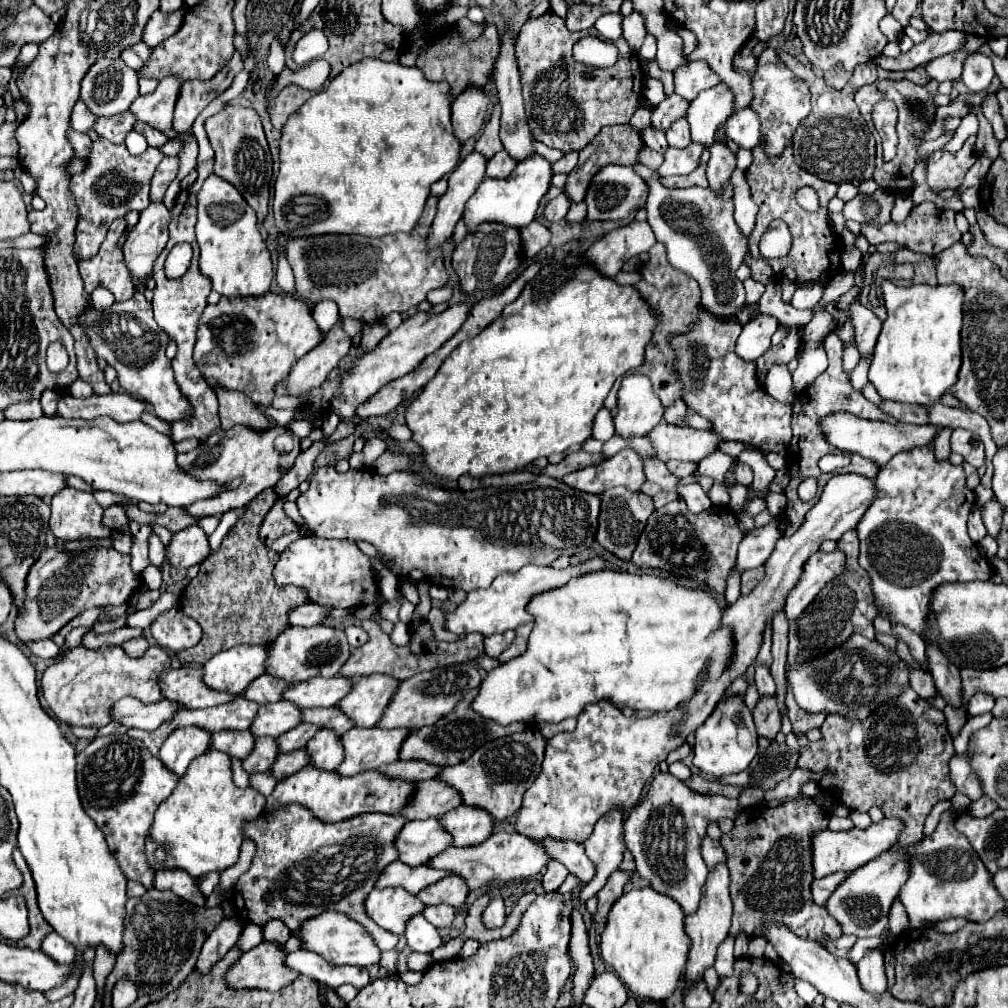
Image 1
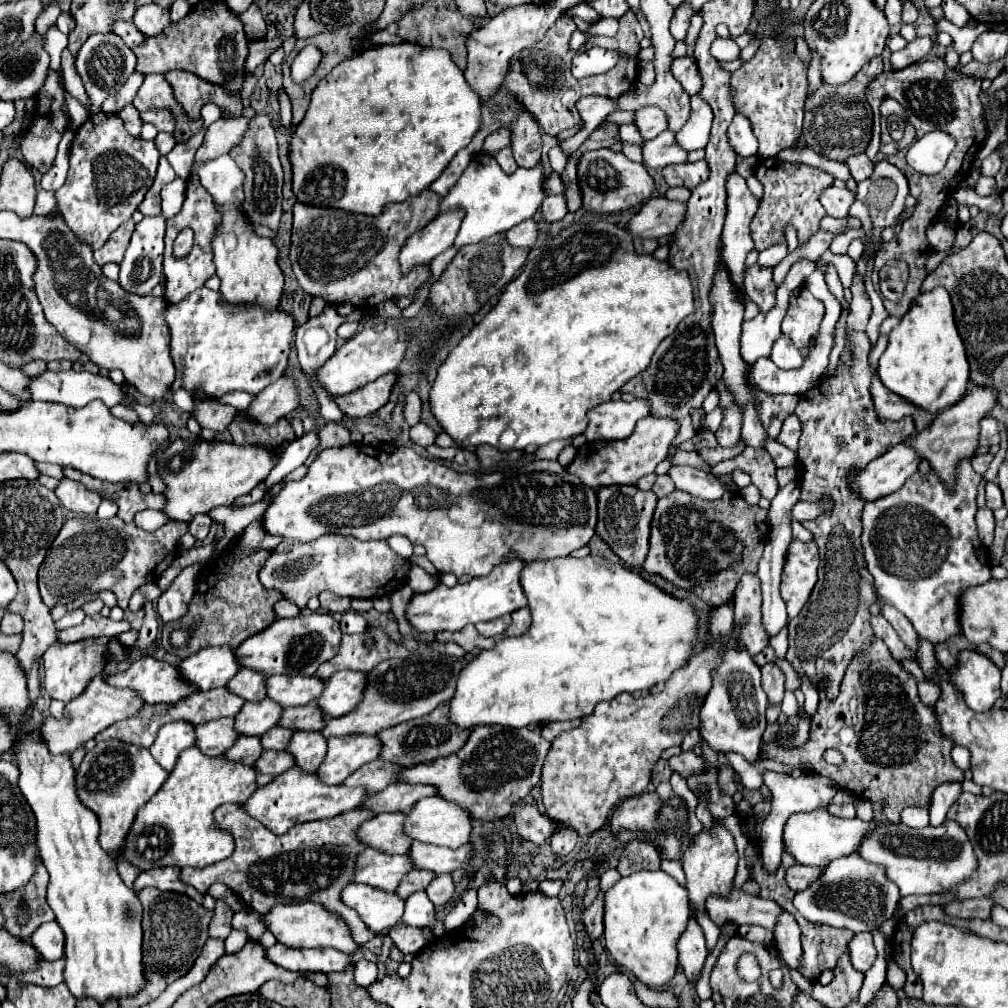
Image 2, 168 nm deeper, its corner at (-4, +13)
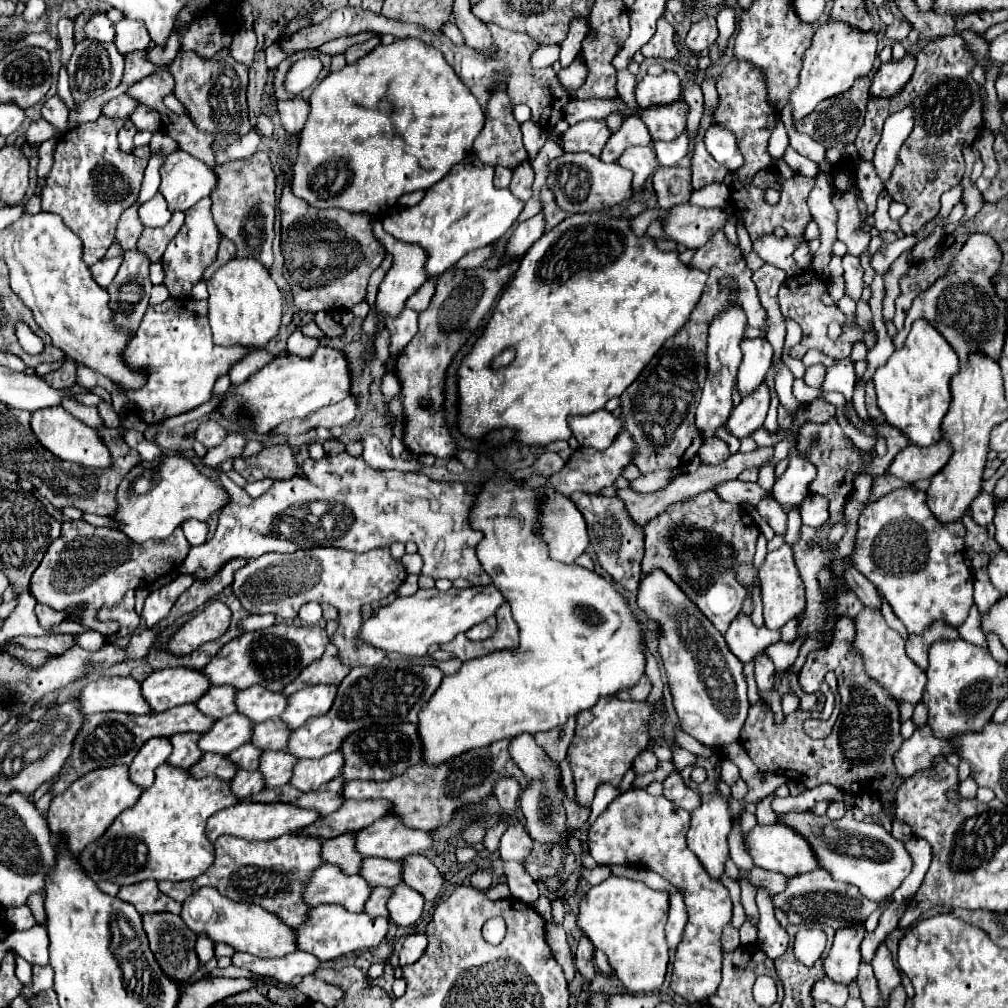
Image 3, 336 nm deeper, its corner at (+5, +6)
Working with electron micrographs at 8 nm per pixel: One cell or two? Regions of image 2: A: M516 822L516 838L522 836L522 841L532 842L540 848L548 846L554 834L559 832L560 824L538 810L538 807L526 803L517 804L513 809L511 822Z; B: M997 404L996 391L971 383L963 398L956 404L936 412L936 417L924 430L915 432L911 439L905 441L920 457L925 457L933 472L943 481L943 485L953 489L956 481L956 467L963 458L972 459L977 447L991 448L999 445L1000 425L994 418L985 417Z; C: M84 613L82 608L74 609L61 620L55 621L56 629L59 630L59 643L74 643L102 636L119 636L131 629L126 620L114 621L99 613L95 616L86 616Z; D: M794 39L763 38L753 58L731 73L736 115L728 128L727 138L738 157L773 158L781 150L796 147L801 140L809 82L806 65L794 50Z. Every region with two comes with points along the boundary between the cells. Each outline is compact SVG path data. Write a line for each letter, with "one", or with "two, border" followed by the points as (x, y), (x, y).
A: one
B: two, border (984, 417), (978, 422), (977, 441), (979, 444)
C: two, border (86, 616), (80, 623), (65, 627), (59, 631)
D: two, border (736, 113), (742, 113), (749, 120), (750, 129), (757, 143), (756, 155)

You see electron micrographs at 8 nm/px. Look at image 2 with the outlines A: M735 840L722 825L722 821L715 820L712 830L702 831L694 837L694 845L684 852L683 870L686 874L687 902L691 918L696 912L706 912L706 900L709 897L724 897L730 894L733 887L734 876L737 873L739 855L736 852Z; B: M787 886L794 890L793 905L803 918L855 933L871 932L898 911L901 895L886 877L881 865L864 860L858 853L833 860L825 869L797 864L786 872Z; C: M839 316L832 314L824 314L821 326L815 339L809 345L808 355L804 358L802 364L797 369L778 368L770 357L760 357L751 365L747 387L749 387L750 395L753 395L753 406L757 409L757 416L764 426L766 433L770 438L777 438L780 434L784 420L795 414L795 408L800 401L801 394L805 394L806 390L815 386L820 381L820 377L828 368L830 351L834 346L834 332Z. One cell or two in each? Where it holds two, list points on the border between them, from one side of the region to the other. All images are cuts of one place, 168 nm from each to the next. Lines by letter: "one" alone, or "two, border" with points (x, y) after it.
A: one
B: two, border (823, 869), (814, 881), (804, 889), (796, 892)
C: two, border (748, 382), (770, 394), (795, 393), (798, 396)

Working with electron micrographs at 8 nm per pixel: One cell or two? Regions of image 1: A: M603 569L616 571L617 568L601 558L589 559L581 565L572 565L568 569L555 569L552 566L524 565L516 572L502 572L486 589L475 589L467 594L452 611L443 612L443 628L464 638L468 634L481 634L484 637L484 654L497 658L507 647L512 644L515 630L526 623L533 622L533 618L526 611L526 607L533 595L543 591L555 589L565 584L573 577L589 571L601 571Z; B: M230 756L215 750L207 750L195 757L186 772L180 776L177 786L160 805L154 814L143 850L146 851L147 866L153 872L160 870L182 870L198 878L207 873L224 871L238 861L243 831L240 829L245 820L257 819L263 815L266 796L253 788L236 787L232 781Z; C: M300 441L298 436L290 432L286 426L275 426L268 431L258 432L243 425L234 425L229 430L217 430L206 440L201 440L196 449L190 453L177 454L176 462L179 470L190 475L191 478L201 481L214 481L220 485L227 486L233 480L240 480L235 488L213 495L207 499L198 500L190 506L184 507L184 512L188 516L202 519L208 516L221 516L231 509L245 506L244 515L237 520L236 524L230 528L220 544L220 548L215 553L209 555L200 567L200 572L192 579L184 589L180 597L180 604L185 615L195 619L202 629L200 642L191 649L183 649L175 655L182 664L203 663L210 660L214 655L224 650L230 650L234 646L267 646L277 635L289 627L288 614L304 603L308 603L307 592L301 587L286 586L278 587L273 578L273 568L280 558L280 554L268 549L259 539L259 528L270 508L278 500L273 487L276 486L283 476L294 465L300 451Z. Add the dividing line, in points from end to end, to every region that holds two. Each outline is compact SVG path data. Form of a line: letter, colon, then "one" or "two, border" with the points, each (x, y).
A: two, border (514, 630), (509, 629), (489, 634), (484, 638)
B: one
C: two, border (272, 488), (268, 487), (262, 490), (245, 506)

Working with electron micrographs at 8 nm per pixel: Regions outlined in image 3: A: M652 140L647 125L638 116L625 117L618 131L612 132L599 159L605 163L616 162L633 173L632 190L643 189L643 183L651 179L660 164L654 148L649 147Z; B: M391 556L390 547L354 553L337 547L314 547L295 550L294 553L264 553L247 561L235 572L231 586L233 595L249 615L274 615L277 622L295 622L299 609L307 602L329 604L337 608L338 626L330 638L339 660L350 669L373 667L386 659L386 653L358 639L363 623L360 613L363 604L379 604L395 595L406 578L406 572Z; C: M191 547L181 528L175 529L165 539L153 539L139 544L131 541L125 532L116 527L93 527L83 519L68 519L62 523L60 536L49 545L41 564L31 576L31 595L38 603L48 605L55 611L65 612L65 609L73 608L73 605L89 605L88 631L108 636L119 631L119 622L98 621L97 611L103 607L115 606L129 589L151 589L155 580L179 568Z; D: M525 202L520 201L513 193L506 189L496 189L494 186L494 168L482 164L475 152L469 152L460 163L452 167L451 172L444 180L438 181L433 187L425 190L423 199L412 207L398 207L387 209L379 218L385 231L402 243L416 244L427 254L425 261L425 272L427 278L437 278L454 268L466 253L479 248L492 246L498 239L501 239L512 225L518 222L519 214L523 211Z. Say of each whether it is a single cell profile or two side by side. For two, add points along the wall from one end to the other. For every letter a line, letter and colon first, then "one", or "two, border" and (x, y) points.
A: two, border (648, 146), (629, 146), (616, 159), (616, 162)
B: one
C: one
D: one

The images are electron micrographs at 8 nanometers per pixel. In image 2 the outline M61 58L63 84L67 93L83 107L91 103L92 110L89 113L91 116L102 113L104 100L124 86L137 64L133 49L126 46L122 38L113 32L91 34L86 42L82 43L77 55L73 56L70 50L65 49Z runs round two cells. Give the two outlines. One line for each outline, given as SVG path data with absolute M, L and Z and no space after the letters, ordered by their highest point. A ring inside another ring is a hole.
M113 32L91 34L86 42L82 43L78 54L74 56L75 68L83 80L83 86L88 94L91 109L89 115L95 116L102 113L102 103L118 92L130 74L135 71L137 64L133 49L126 46L120 36Z
M65 49L62 51L61 58L63 84L66 87L67 93L70 93L72 98L79 102L83 107L88 106L90 104L90 99L85 92L83 80L79 77L78 71L75 68L74 56L70 53L70 50Z

